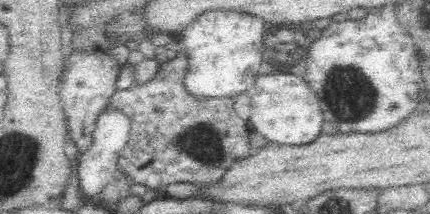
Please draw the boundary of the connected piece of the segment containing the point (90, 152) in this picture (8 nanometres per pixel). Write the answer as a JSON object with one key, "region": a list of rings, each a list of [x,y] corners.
{"region":[[[111,101],[105,104],[94,121],[90,144],[78,154],[75,167],[79,187],[83,187],[87,193],[95,193],[95,195],[102,191],[109,180],[119,172],[119,157],[127,145],[130,133],[129,115]]]}

